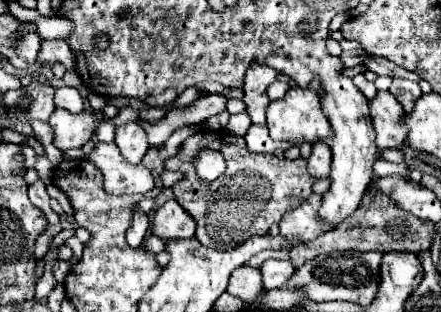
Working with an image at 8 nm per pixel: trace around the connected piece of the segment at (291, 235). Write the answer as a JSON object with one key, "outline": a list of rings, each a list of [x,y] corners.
{"outline":[[[312,194],[302,206],[296,210],[290,210],[280,220],[280,236],[284,236],[288,242],[310,242],[318,238],[320,234],[326,234],[334,226],[330,222],[324,222],[318,214],[322,206],[322,194]]]}

